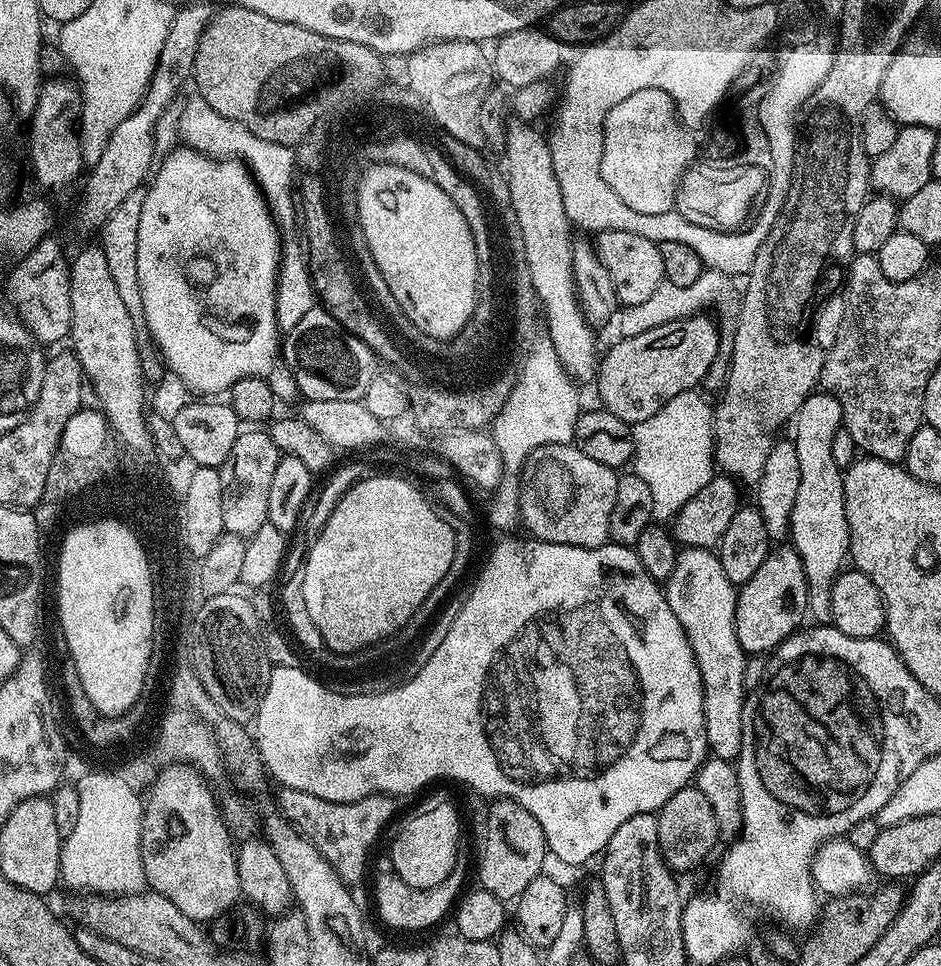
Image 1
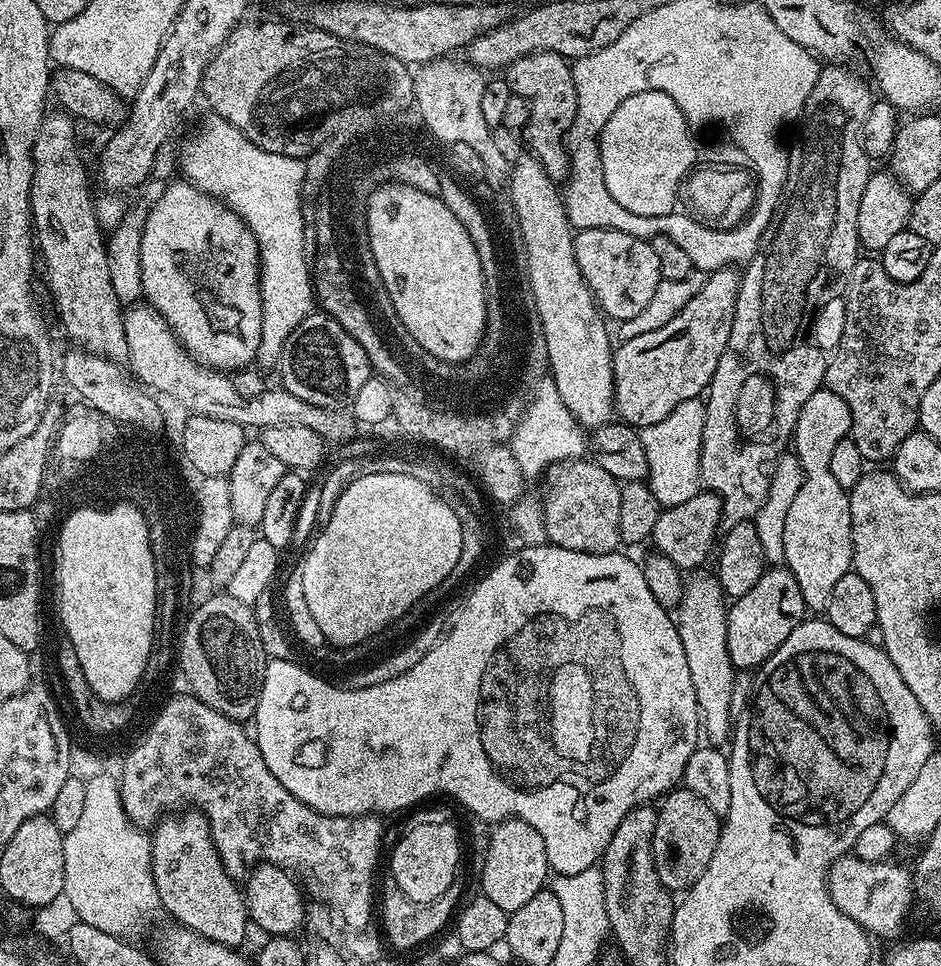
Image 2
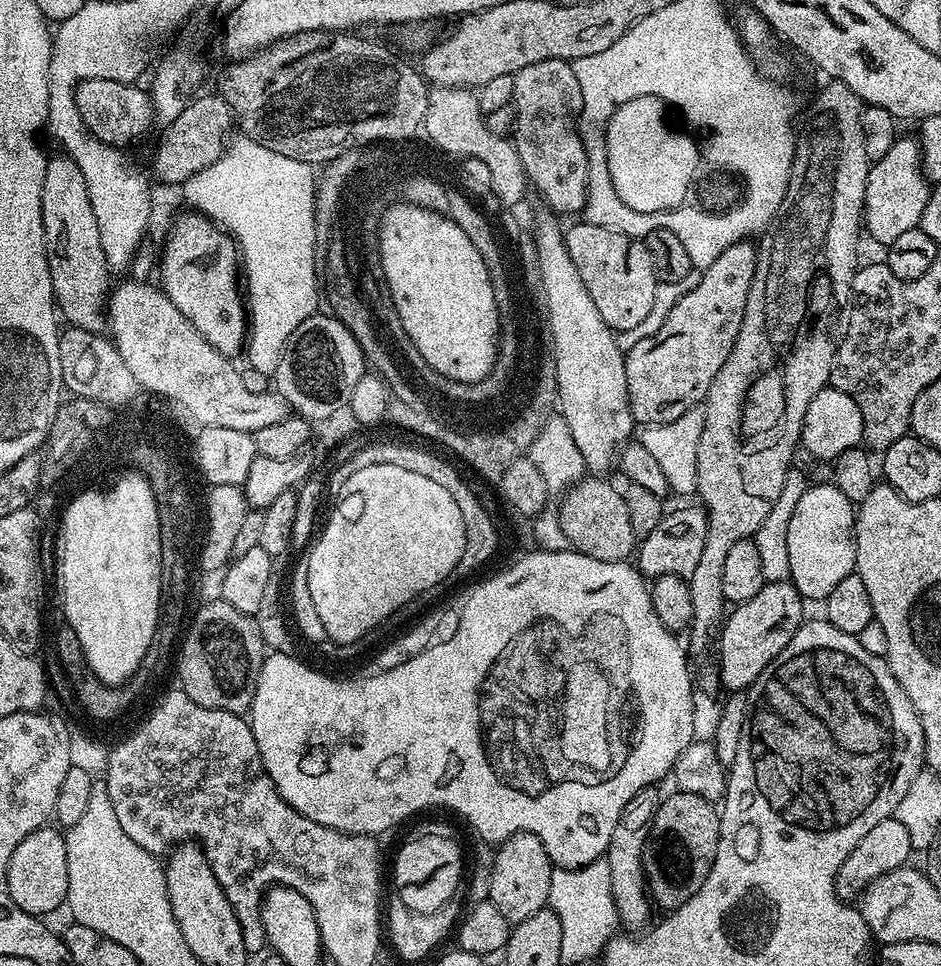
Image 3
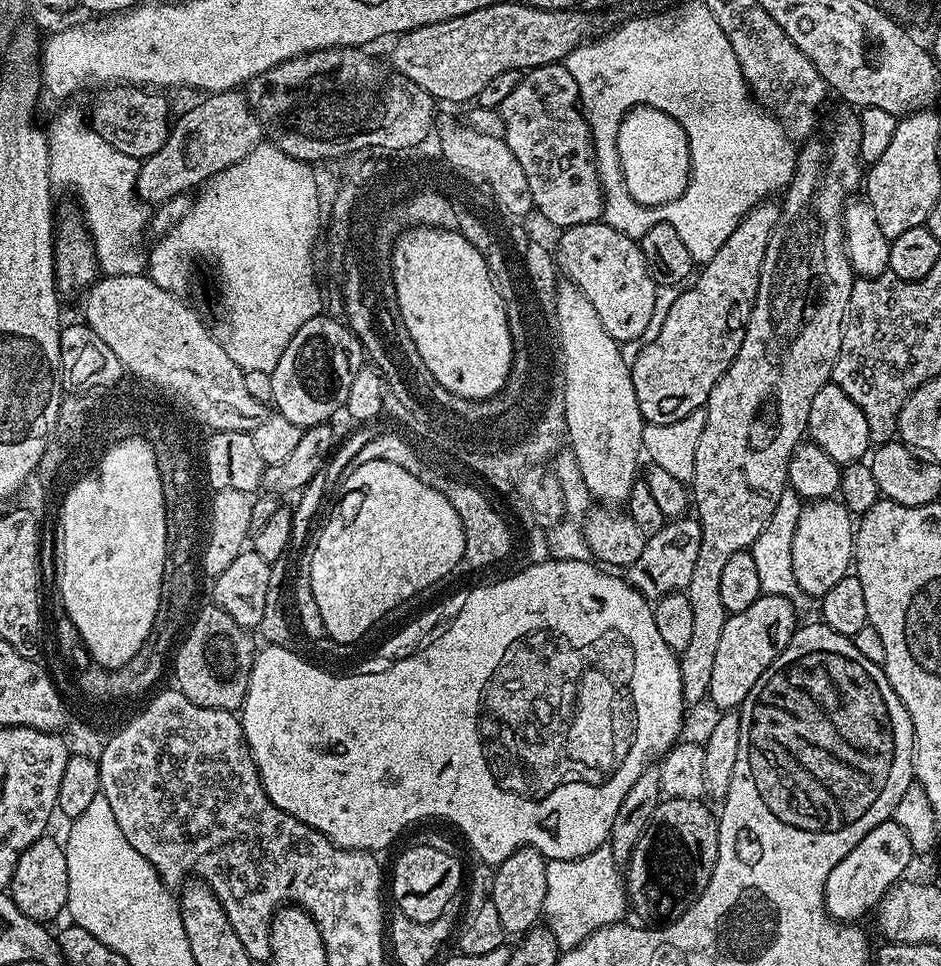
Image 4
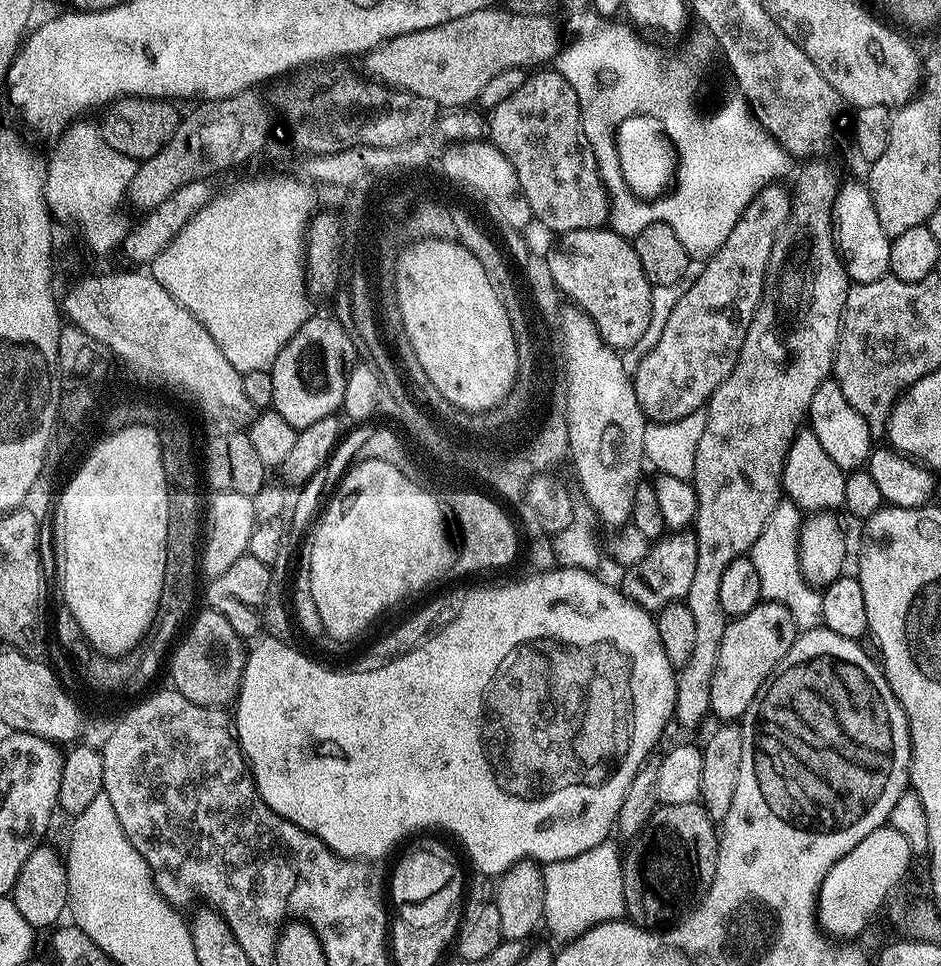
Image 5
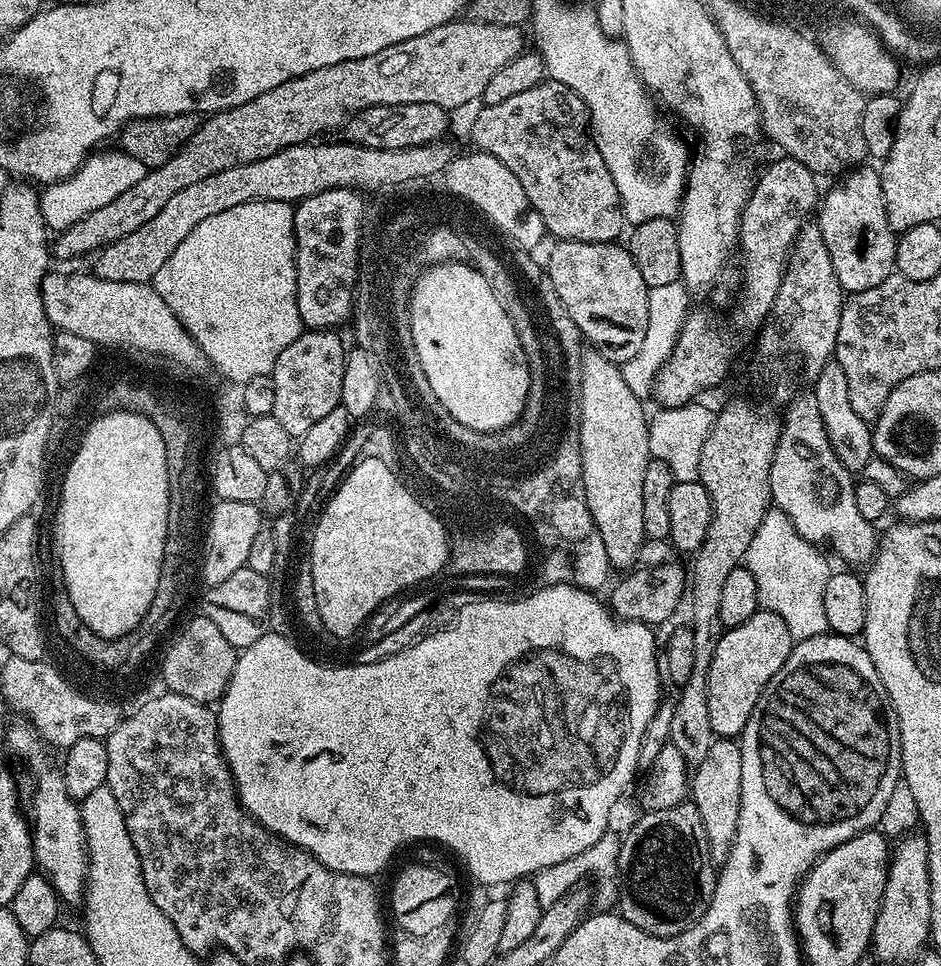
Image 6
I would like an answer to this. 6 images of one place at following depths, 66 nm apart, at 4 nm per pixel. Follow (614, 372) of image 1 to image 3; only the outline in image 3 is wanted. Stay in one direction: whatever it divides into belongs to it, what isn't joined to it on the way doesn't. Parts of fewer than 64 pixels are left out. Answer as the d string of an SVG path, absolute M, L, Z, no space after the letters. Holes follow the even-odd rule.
M741 242L722 250L708 268L700 272L700 281L666 314L666 322L650 338L642 338L624 353L626 390L630 410L637 425L665 424L682 418L695 404L703 404L722 362L730 358L742 318L746 298L754 282L757 245Z

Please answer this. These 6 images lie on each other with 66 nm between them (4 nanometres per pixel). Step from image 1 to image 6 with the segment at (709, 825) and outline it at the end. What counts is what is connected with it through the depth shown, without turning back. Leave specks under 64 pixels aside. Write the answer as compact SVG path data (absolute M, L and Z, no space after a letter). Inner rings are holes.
M685 802L678 806L670 806L670 810L644 812L641 817L641 820L628 833L623 833L620 842L620 853L616 863L616 871L618 873L618 912L619 915L625 916L631 924L638 926L638 930L648 932L652 936L677 936L686 931L690 926L694 926L694 922L698 922L702 918L702 914L706 914L706 910L710 906L710 898L716 889L718 868L717 865L712 863L712 852L708 849L706 830L702 830L702 818L691 802Z

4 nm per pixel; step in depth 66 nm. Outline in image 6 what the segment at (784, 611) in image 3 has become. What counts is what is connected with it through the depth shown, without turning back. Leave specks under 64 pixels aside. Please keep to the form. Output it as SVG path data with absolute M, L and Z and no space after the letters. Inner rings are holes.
M763 610L754 613L742 626L727 629L716 643L714 658L708 671L706 706L710 714L710 726L720 738L736 738L744 731L750 714L762 694L762 690L782 670L782 662L792 652L794 641L786 622L778 614Z

